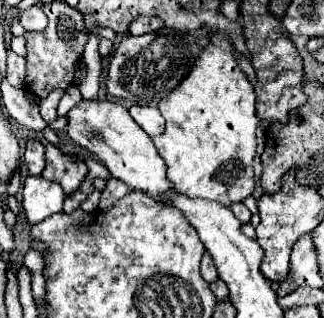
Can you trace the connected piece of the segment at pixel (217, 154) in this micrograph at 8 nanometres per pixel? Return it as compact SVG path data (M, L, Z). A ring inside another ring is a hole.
M224 34L210 36L210 44L200 50L196 64L192 66L192 72L188 72L182 84L160 100L158 108L166 120L166 132L154 138L154 146L168 166L168 180L174 184L176 192L192 198L198 196L214 200L224 206L242 202L256 188L252 166L252 160L256 156L256 122L258 122L256 94L250 80L240 70L234 52L236 50L228 36Z

